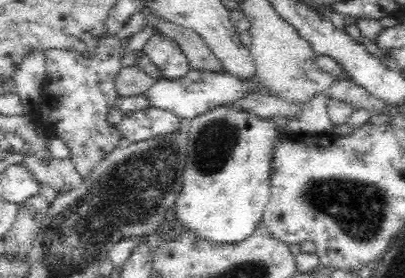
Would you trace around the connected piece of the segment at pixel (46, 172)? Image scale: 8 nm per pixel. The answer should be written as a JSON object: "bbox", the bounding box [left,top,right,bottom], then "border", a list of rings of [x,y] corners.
{"bbox":[21,154,85,194],"border":[[[27,154],[21,166],[25,167],[39,184],[50,185],[58,194],[78,188],[85,180],[76,171],[75,165],[70,158],[47,164],[43,162],[43,159],[39,159],[35,155]]]}

